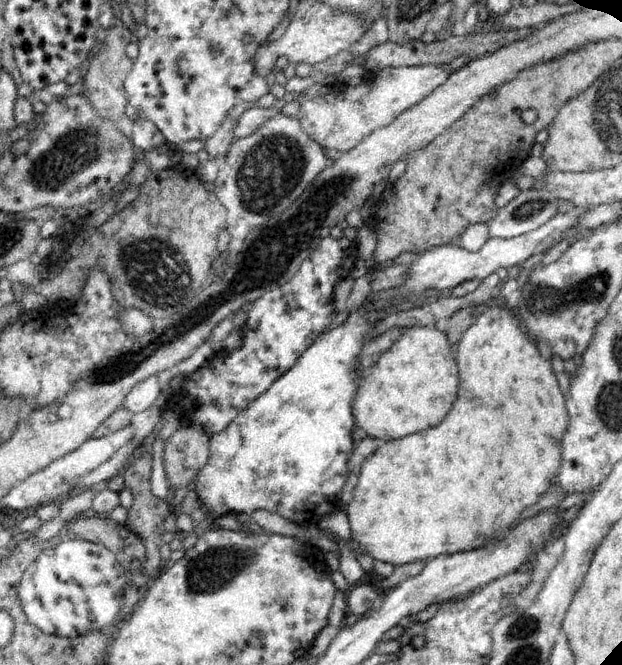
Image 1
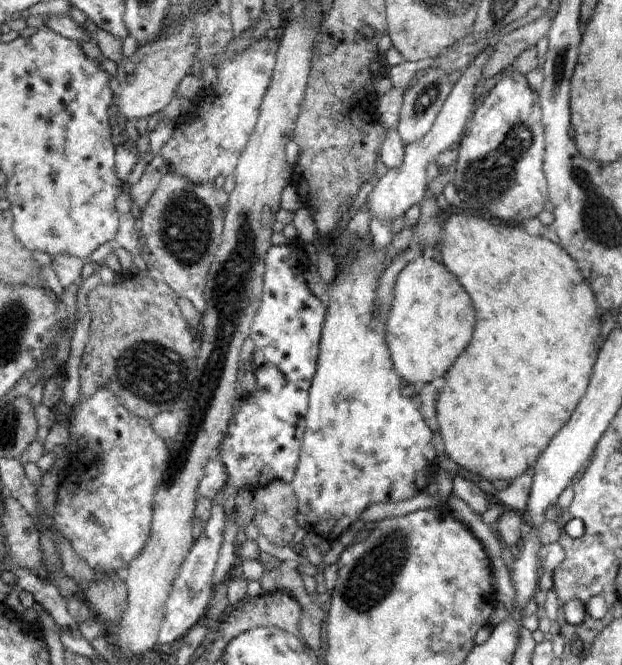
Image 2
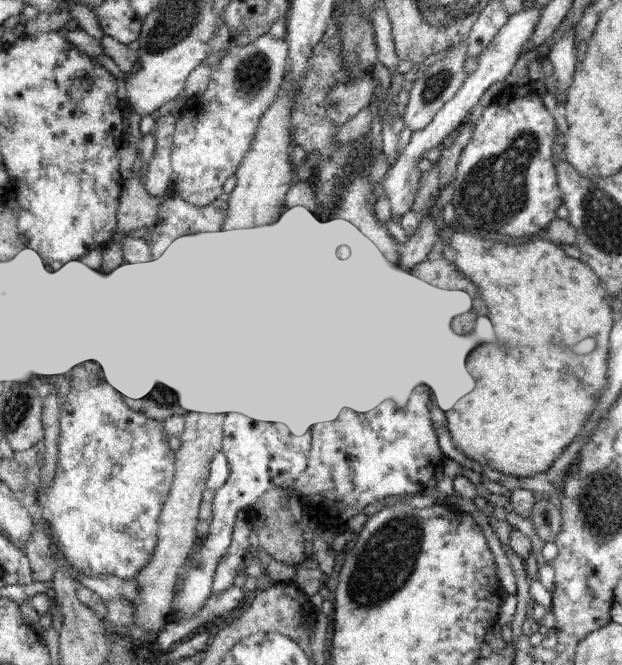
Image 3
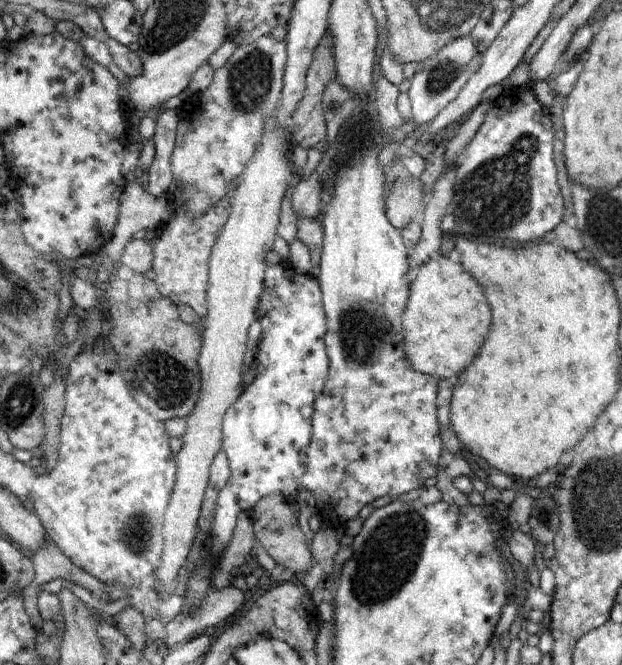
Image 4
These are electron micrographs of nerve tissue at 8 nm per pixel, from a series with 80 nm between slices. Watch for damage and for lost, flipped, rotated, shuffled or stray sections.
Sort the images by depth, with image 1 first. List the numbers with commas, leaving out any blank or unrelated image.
1, 2, 3, 4

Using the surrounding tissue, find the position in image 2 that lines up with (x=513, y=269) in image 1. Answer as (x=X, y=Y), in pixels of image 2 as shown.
(x=441, y=165)

